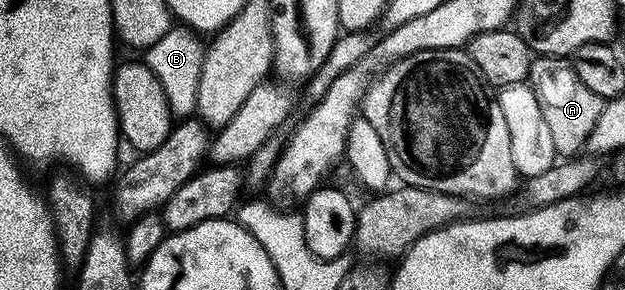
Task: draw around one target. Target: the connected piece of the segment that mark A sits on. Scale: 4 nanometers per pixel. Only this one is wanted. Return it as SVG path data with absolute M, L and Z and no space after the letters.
M562 57L535 58L530 64L528 79L536 93L536 101L540 101L540 113L544 113L544 121L552 133L552 145L555 152L562 157L577 156L579 151L585 148L586 139L592 133L592 129L600 117L604 100L580 81L580 77L577 76L573 66Z

